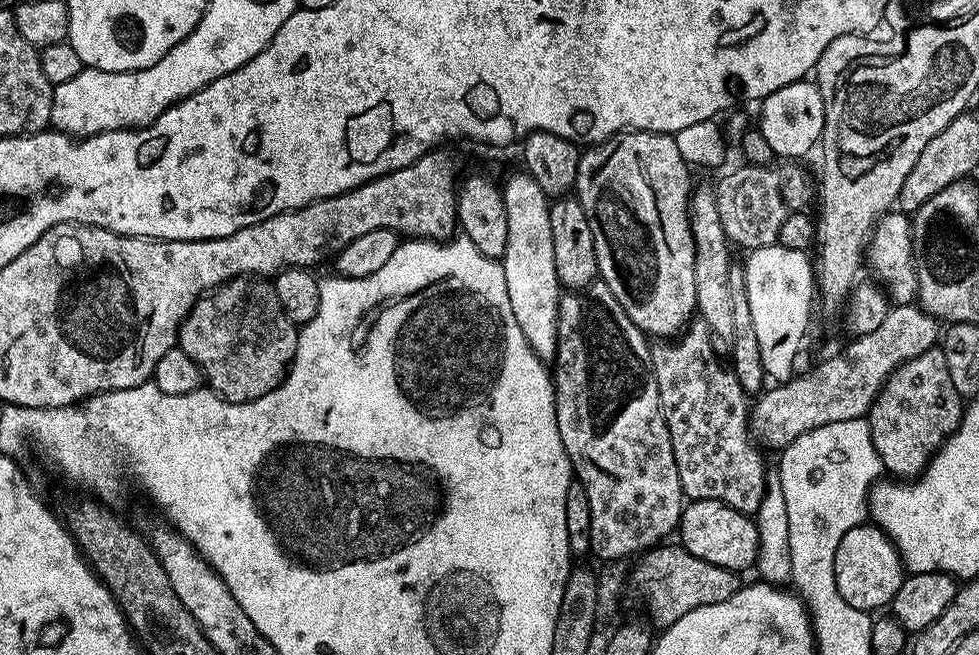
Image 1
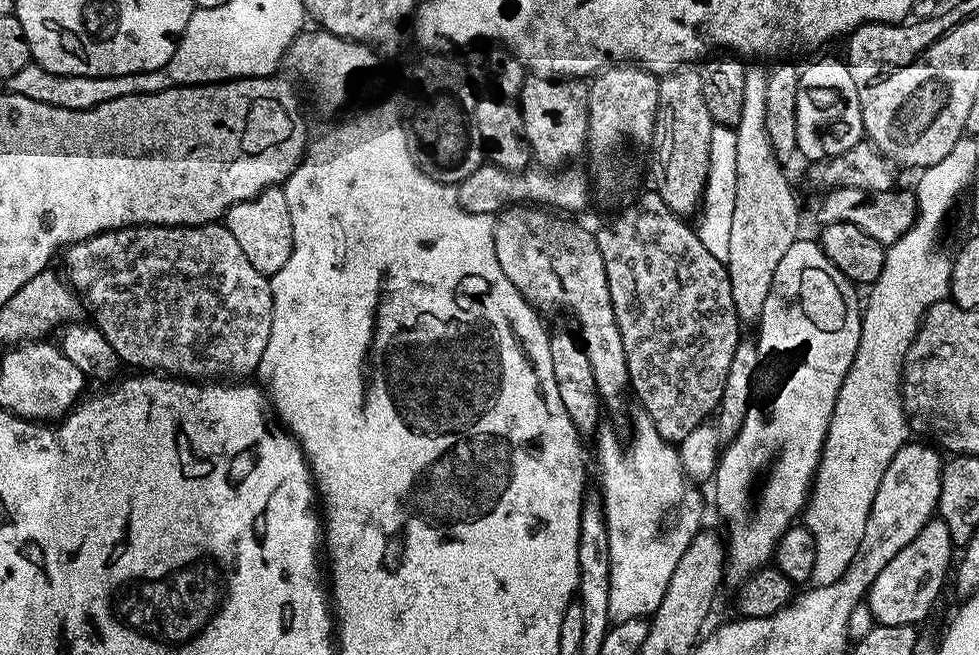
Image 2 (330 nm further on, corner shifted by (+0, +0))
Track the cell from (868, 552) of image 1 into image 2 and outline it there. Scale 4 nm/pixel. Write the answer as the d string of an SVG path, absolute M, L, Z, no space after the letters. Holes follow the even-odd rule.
M933 518L890 562L886 562L886 567L878 578L868 587L866 606L872 612L873 621L876 624L886 626L906 626L907 624L919 625L919 620L924 620L928 616L928 611L932 608L932 603L940 596L940 591L944 588L944 579L949 579L950 569L954 564L954 545L950 538L950 530L946 522L939 518Z

